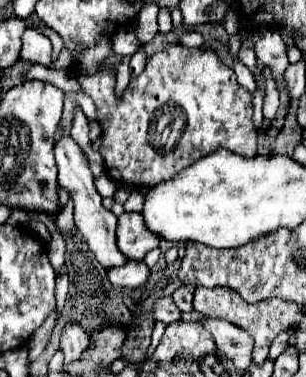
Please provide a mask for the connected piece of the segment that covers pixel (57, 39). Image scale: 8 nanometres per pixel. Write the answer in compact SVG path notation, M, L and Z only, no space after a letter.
M42 23L34 24L33 28L39 29L50 39L52 43L52 62L55 62L58 58L58 54L64 47L63 39L54 30L46 28Z

